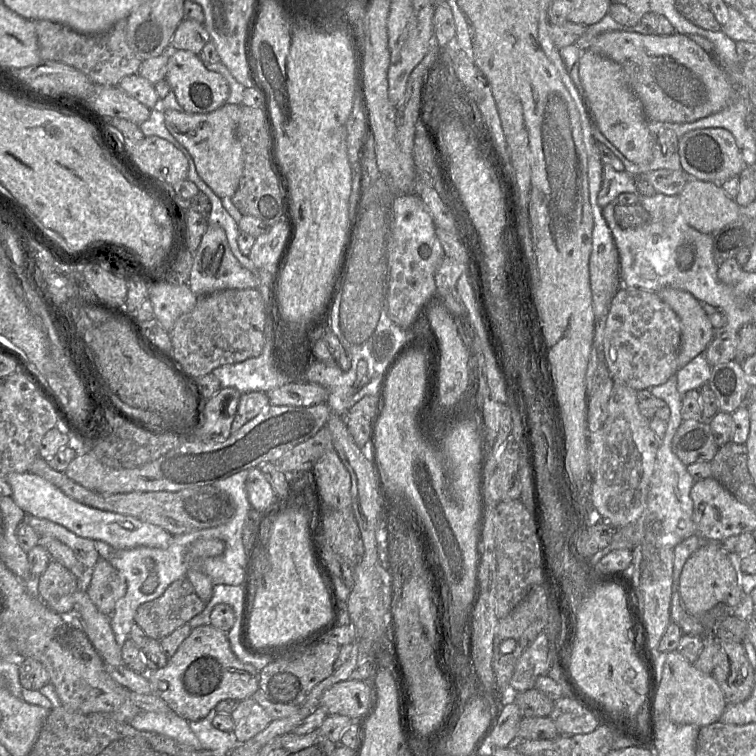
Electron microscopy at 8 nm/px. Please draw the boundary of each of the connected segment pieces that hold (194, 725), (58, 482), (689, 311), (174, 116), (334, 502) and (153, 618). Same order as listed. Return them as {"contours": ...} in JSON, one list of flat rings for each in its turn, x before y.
{"contours":[[[212,709,209,714,198,721,189,722,189,727,205,750,218,751,219,753,229,754,241,743,236,739,232,732,224,732,213,727,212,720,216,715]],[[38,457,30,467,30,473,49,481,70,498,93,508,132,516,144,522,162,527,171,535,179,535,213,528,227,523,235,514,233,500,213,485,185,489,177,492,130,492,100,494,91,491,68,478,64,472,53,470,47,461]],[[673,287,658,290,657,295,678,316,681,325,681,344,677,370,704,352,714,339,714,328,700,302,689,292]],[[226,103,219,109,207,114,179,112,176,110,164,111,166,128,187,149,194,160,200,178,221,199,233,197,243,175,244,154,236,136,240,106]],[[335,449,326,451,311,468,326,508,351,507,351,478]],[[185,578,174,581,158,598,140,605,135,623,148,638,161,640,200,614,206,604]]]}

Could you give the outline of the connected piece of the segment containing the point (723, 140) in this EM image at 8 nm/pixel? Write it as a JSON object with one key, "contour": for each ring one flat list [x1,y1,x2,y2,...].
{"contour":[[724,128,696,129,684,134,678,142,677,153,681,168,693,178,721,185,749,165,738,148,733,135]]}

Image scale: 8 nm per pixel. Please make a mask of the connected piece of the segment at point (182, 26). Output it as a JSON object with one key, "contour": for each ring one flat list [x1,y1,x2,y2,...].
{"contour":[[184,18,178,25,170,42,171,50,187,50,200,55,203,47,210,41,205,25]]}

